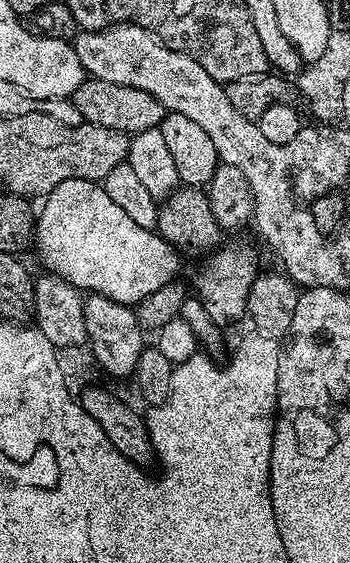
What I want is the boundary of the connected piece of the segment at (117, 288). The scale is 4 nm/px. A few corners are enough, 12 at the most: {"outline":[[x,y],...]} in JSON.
{"outline":[[92,179],[37,215],[46,272],[136,305],[181,259]]}

